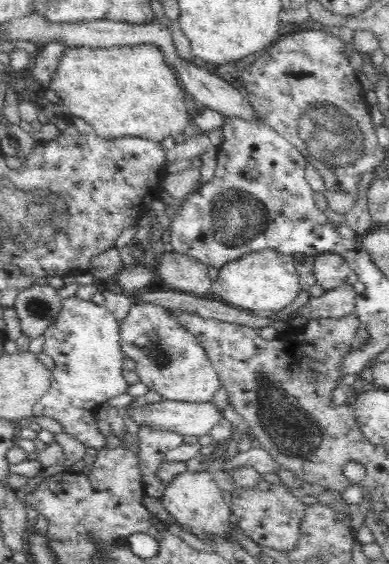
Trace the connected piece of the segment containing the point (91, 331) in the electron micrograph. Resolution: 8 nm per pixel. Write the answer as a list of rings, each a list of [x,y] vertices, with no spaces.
[[[81,297],[62,299],[60,312],[54,322],[44,332],[44,352],[55,362],[52,381],[45,396],[34,405],[33,415],[54,419],[62,426],[62,431],[72,438],[76,438],[85,447],[100,450],[106,447],[106,436],[96,426],[97,408],[100,404],[128,392],[131,386],[124,378],[125,354],[120,345],[120,322],[105,305],[98,305],[91,300]]]

